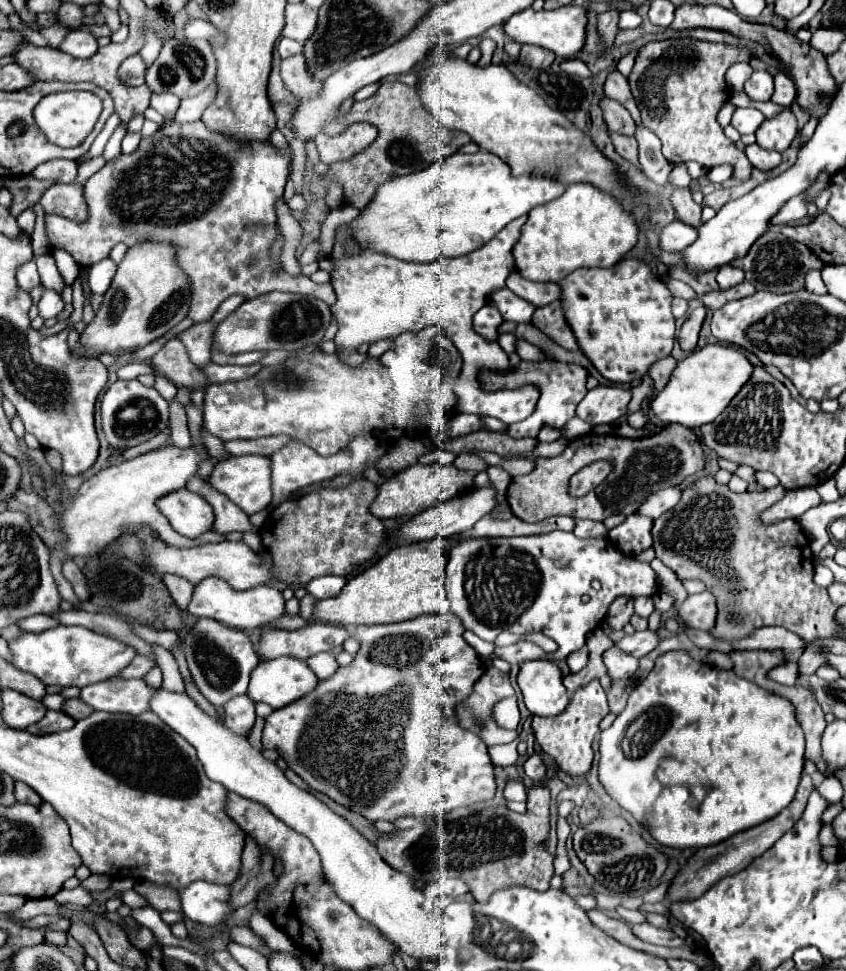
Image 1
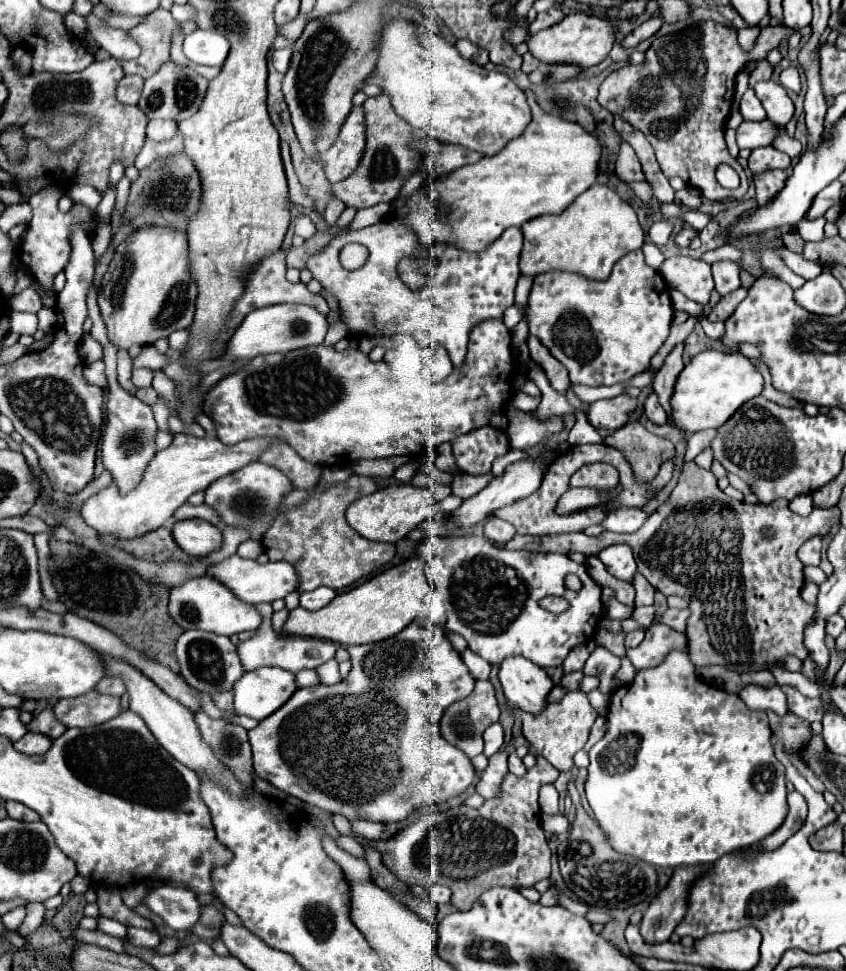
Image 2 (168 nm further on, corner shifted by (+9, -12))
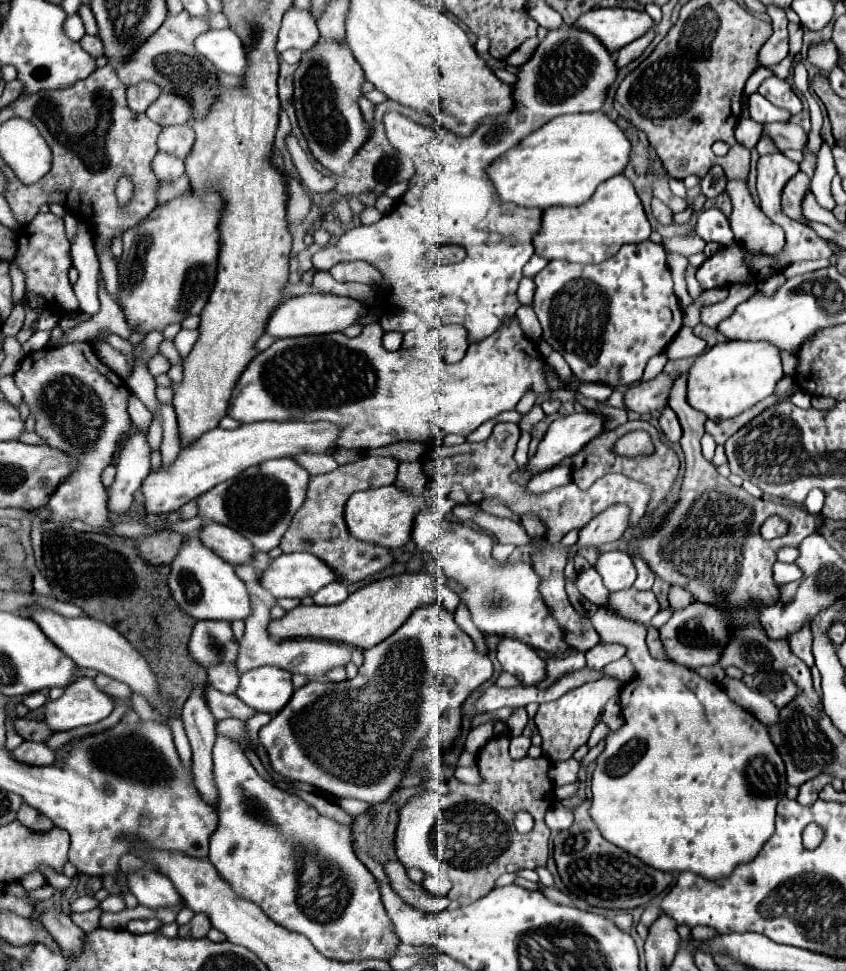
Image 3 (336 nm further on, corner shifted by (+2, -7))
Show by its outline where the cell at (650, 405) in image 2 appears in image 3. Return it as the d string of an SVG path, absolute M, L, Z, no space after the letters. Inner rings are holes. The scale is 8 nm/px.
M662 408L662 410L660 410L658 424L660 424L660 430L664 432L664 436L666 436L670 442L678 442L678 440L680 440L682 428L680 428L680 424L678 424L676 414L674 414L670 408Z

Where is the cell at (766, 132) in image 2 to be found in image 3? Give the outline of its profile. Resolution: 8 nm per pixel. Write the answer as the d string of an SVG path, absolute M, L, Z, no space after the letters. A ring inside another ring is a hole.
M776 122L776 124L764 124L762 136L772 138L774 146L780 152L786 152L788 148L804 148L806 146L806 132L790 122Z

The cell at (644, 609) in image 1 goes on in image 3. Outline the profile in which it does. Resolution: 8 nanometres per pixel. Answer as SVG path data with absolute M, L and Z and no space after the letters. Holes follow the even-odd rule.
M620 550L600 554L596 562L596 570L610 592L630 588L636 580L636 568L632 564L632 558Z

